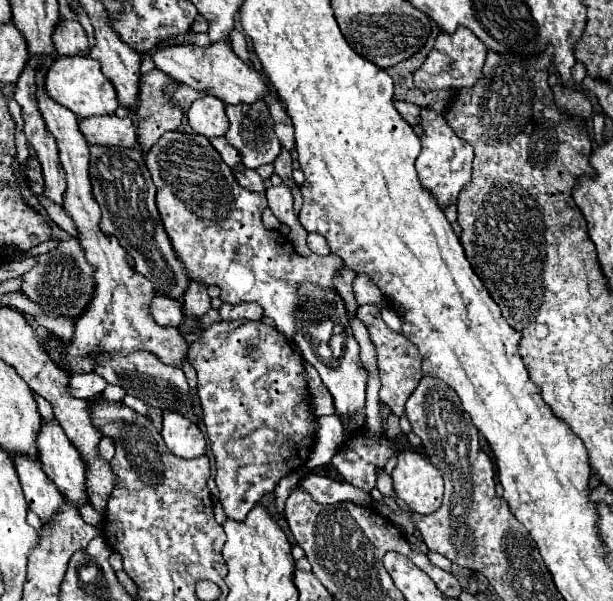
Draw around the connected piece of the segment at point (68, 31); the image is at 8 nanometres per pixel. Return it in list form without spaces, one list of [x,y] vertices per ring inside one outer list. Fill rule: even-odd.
[[[60,17],[54,27],[52,41],[54,41],[58,55],[76,55],[76,53],[88,49],[86,33],[84,33],[82,25],[74,19]]]

